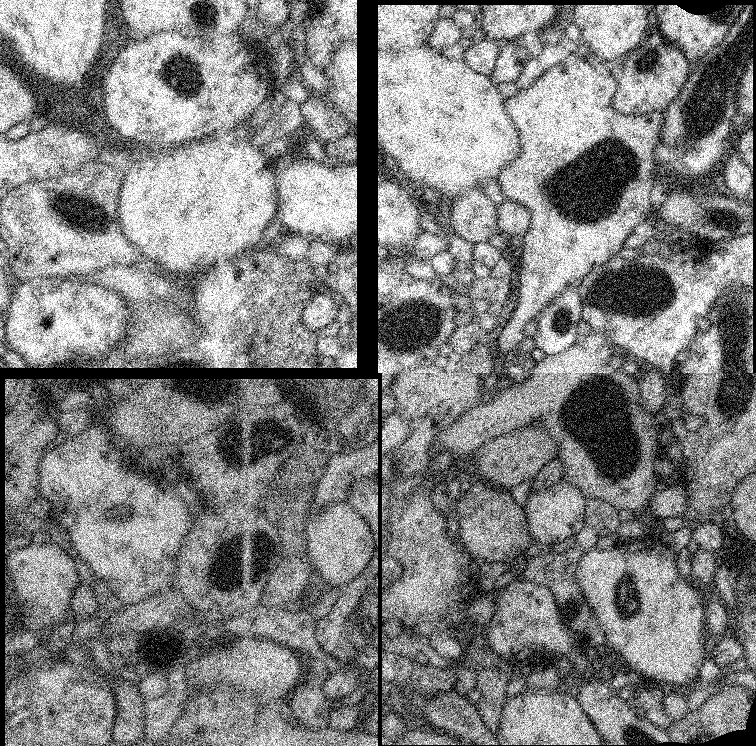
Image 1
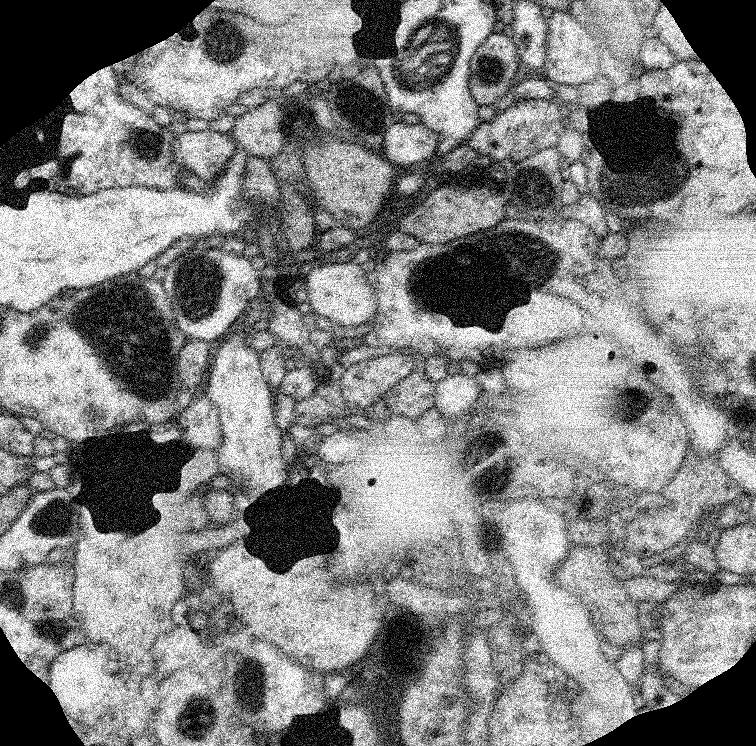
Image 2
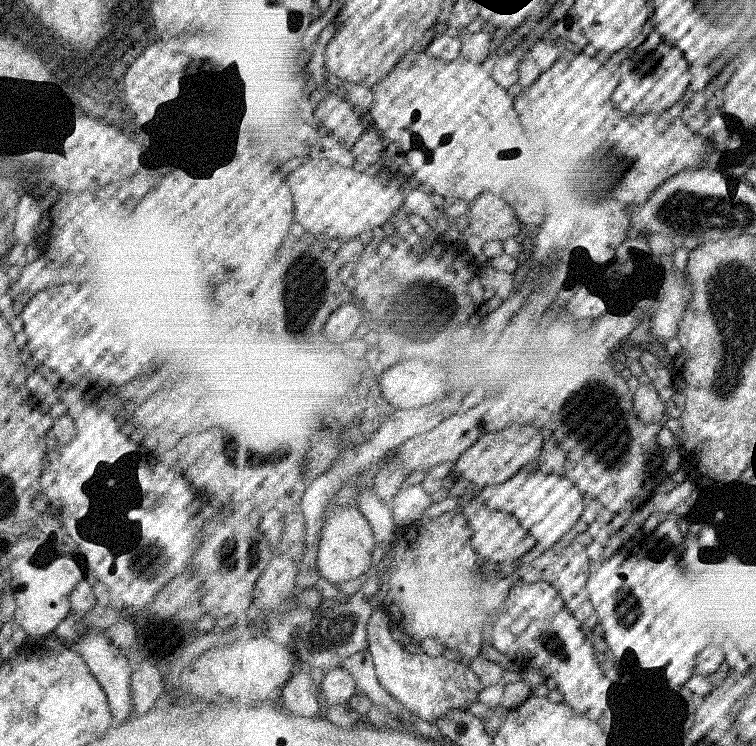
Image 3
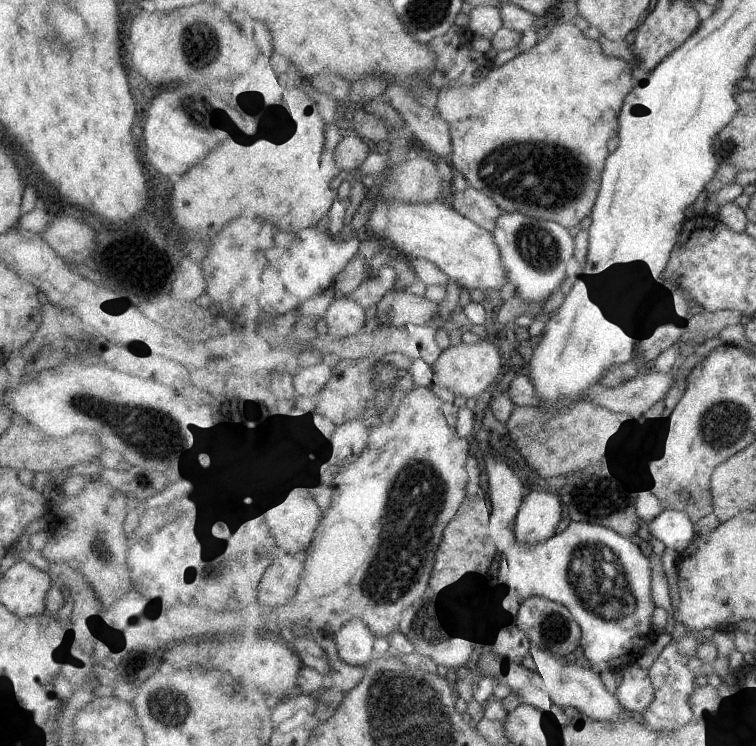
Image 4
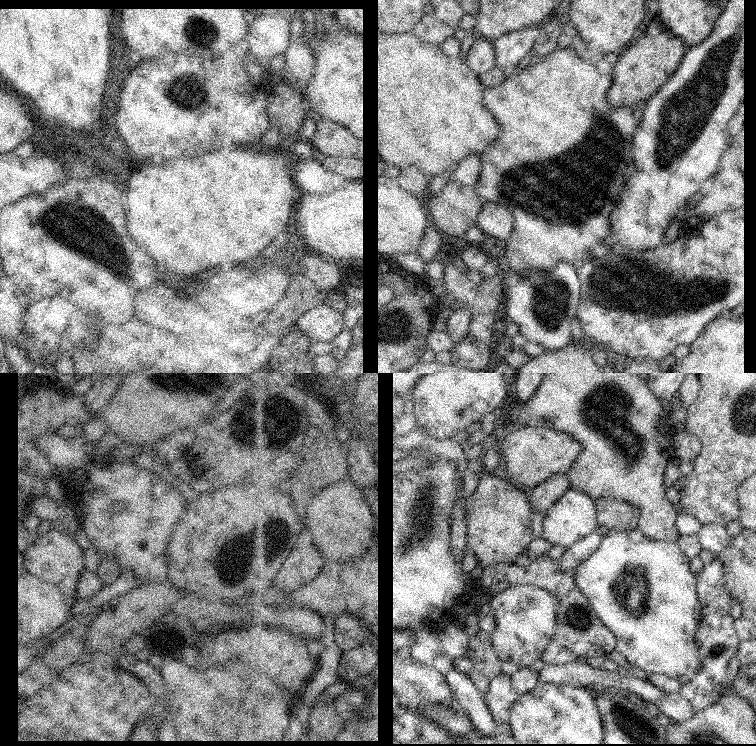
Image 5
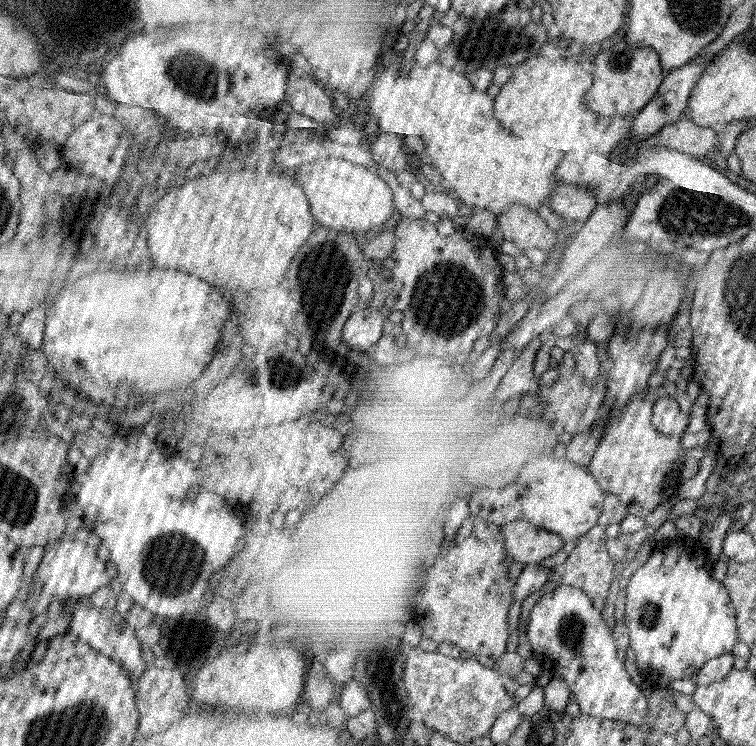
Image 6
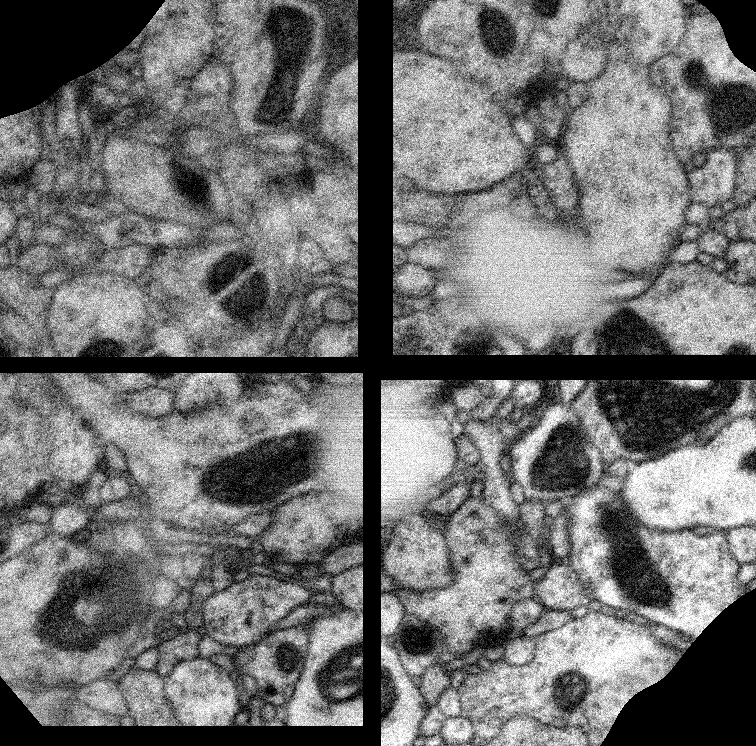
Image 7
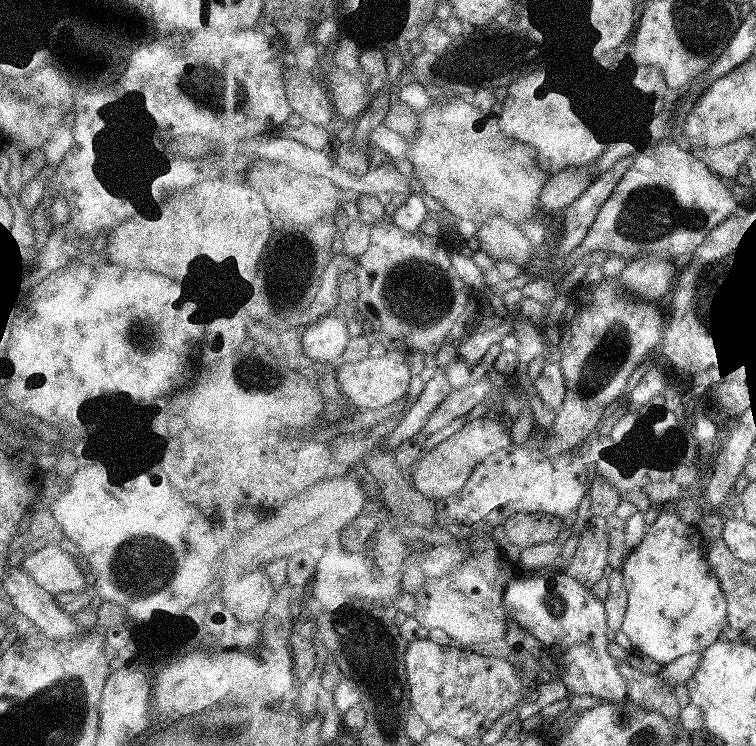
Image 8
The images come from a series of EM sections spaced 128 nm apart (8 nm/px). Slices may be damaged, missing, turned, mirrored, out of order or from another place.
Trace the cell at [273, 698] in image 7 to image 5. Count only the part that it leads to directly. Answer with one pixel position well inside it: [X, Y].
[581, 633]

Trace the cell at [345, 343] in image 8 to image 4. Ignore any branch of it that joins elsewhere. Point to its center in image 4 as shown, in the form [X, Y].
[345, 318]

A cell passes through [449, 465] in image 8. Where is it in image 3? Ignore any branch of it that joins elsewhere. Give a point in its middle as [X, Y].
[498, 456]

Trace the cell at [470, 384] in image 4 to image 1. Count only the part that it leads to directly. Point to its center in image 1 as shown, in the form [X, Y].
[432, 394]

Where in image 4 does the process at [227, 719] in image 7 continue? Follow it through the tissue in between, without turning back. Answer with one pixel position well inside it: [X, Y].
[529, 728]

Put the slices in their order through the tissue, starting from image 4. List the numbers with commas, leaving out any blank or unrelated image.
4, 2, 7, 5, 1, 3, 6, 8

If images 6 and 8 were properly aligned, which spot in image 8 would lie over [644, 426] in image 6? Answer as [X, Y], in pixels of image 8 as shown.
[610, 431]

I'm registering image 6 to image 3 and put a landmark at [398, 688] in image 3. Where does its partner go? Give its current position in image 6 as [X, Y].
[419, 692]

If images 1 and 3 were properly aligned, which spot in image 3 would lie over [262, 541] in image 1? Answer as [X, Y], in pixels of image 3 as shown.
[258, 536]

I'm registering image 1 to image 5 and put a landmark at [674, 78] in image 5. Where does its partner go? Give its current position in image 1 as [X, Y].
[682, 83]

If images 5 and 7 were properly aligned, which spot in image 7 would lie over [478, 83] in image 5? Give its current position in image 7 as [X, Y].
[686, 253]

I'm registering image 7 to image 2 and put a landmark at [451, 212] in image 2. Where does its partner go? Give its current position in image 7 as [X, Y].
[305, 519]

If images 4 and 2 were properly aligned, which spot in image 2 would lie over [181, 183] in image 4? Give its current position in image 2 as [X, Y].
[324, 659]

